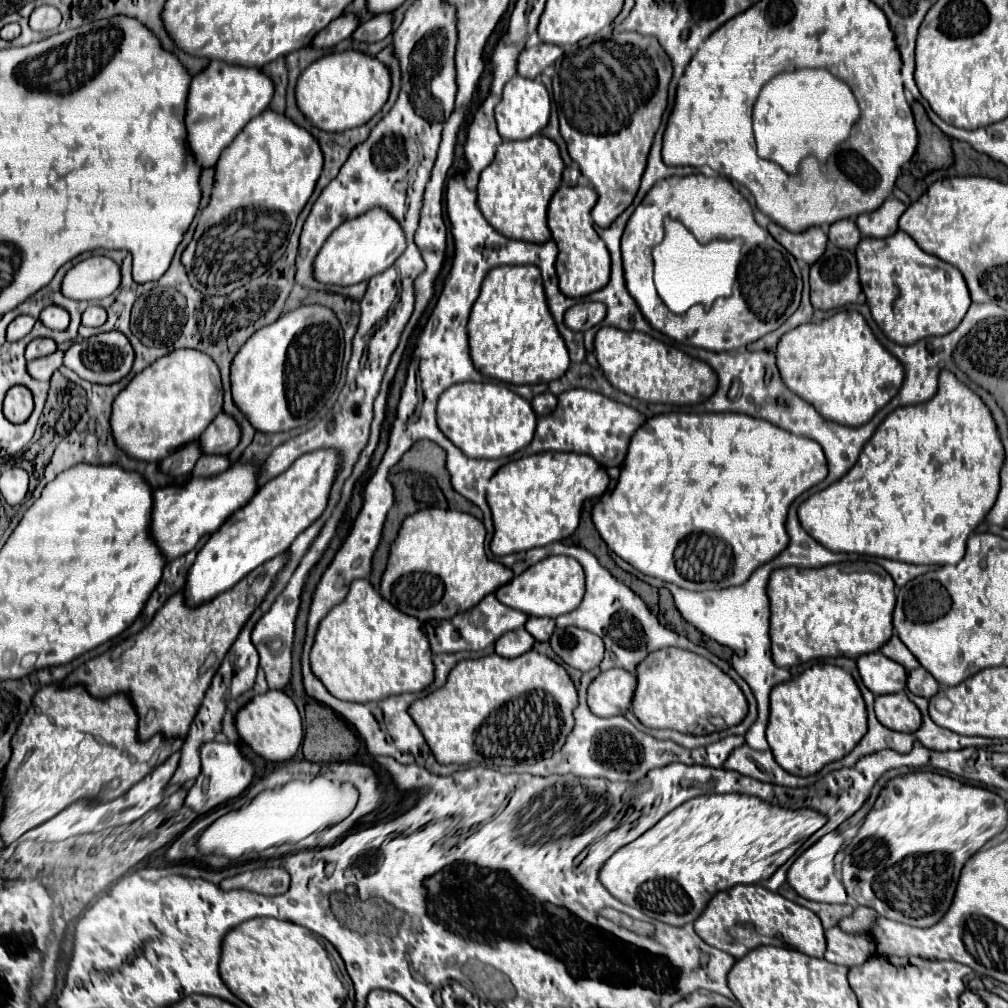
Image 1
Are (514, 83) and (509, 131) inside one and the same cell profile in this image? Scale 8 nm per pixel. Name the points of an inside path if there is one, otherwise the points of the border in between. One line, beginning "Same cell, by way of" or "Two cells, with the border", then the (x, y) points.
Same cell, by way of (514, 117), (511, 130)

